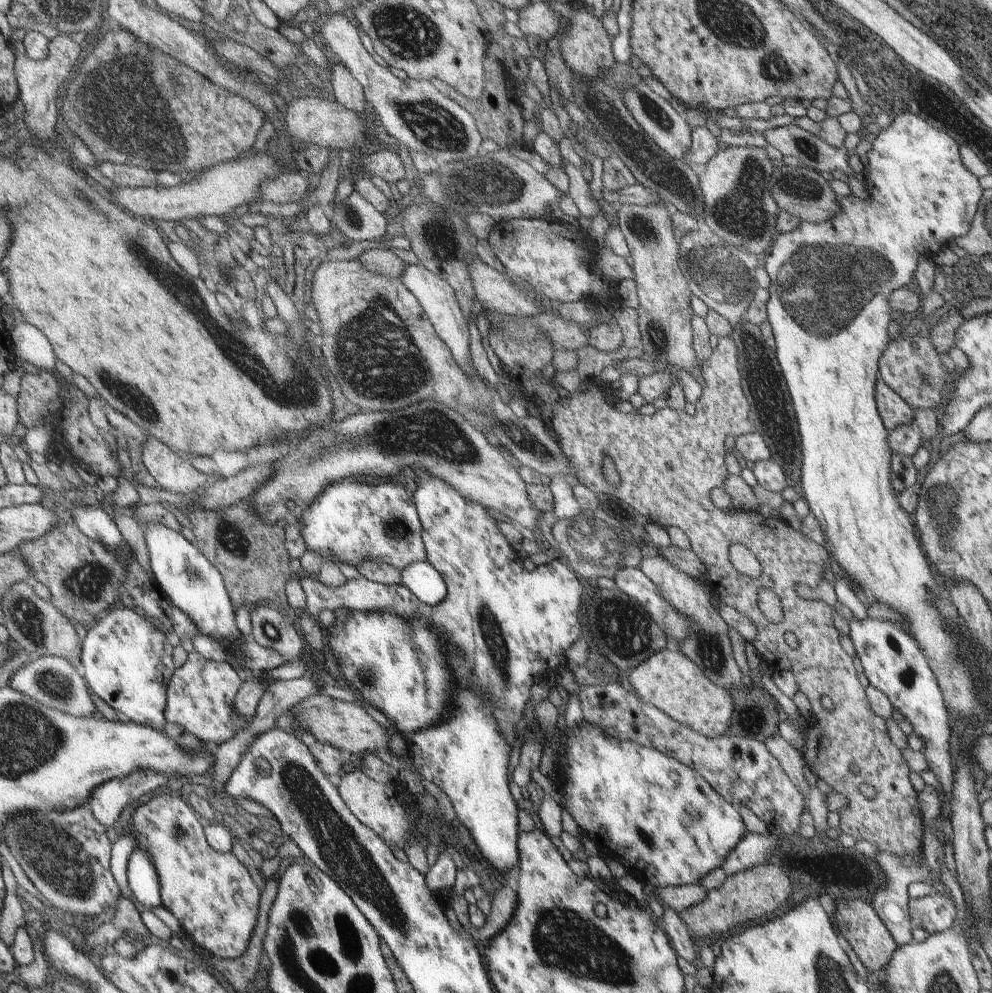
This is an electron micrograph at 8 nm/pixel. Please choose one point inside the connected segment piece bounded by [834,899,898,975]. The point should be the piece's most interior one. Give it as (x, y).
(869, 937)

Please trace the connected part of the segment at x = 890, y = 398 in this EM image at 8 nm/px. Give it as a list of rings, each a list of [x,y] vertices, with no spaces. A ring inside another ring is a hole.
[[[884,380],[877,381],[876,393],[878,410],[881,411],[882,422],[886,427],[894,430],[912,422],[914,408]]]

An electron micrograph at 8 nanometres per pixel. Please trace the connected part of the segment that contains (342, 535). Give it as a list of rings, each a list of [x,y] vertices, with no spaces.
[[[344,478],[330,484],[298,522],[302,522],[308,549],[326,560],[336,560],[336,556],[340,556],[338,560],[353,567],[364,560],[378,560],[404,570],[428,557],[428,552],[424,552],[422,526],[414,502],[408,500],[402,486],[358,484]]]

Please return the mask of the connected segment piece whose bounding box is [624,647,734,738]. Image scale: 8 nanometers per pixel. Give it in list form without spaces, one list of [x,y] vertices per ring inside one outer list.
[[[666,647],[652,654],[648,660],[641,662],[636,669],[624,674],[625,682],[644,702],[663,710],[670,718],[690,726],[694,732],[717,738],[727,733],[734,713],[733,695],[725,687],[710,682],[697,663],[692,662],[681,650]]]

